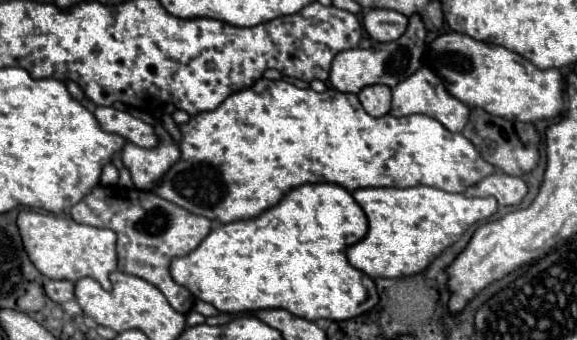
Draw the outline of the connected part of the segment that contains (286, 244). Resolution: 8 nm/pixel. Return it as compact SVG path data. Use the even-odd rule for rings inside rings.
M301 185L289 191L279 205L255 219L215 227L195 251L173 259L171 277L175 283L187 287L197 299L215 305L221 313L235 315L263 309L285 309L309 321L347 321L367 313L379 303L373 279L351 267L347 261L347 249L367 235L367 227L363 209L341 185Z

